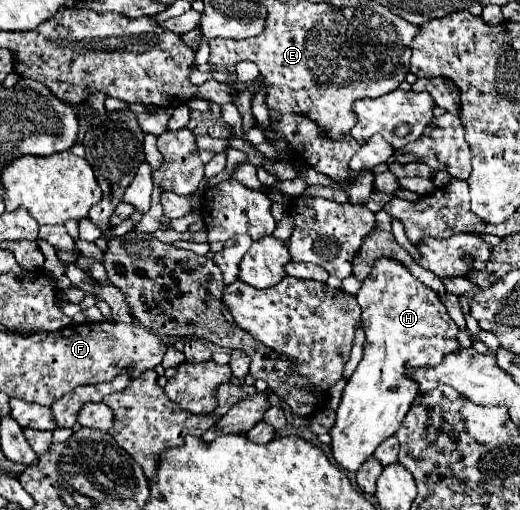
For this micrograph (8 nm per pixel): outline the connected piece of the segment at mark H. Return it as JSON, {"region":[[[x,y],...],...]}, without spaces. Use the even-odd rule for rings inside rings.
{"region":[[[375,259],[371,273],[357,293],[357,301],[363,309],[363,359],[347,381],[337,409],[337,421],[329,431],[333,437],[333,457],[349,471],[357,471],[375,453],[379,443],[395,435],[403,423],[419,393],[419,383],[407,371],[415,367],[437,367],[451,351],[459,351],[461,347],[457,341],[459,327],[451,321],[439,295],[425,283],[419,283],[397,259]]]}

